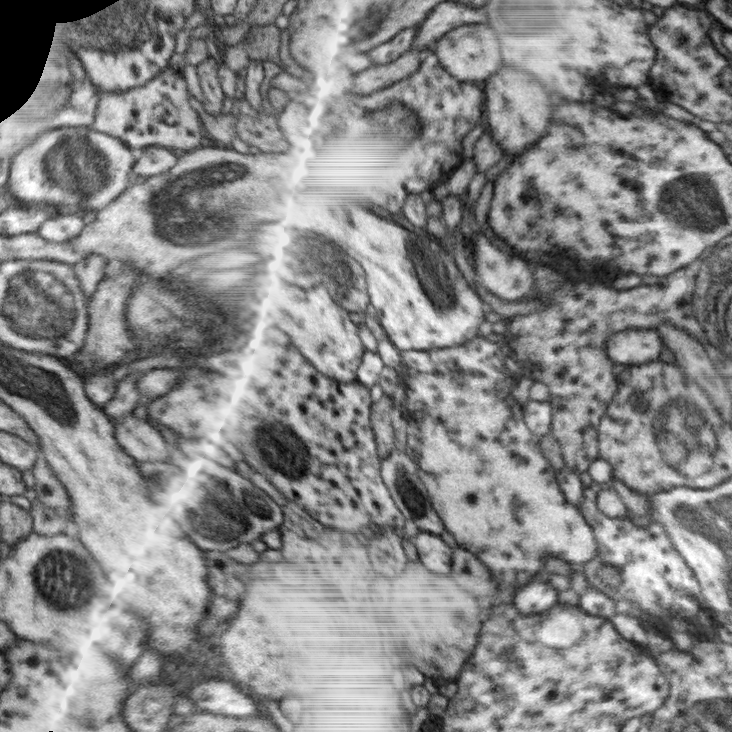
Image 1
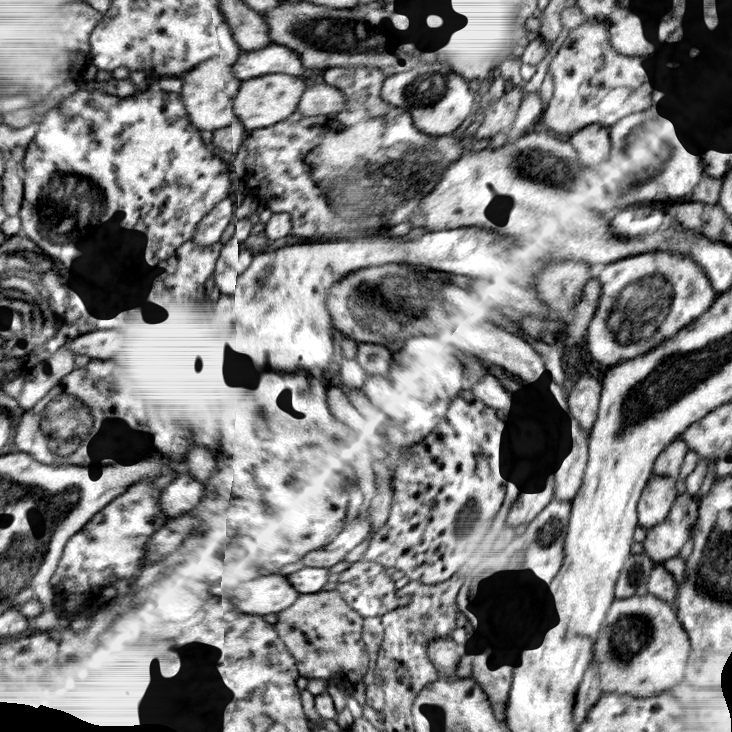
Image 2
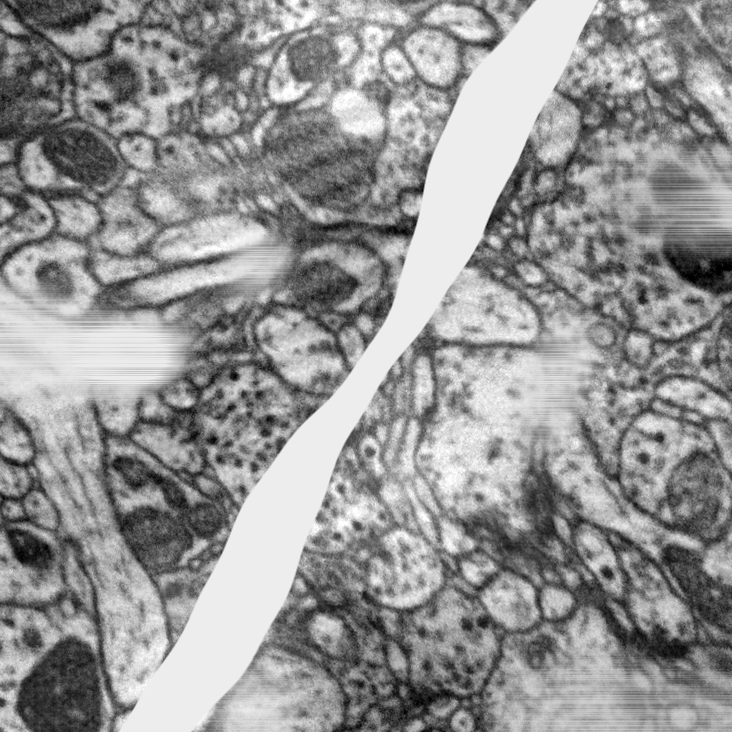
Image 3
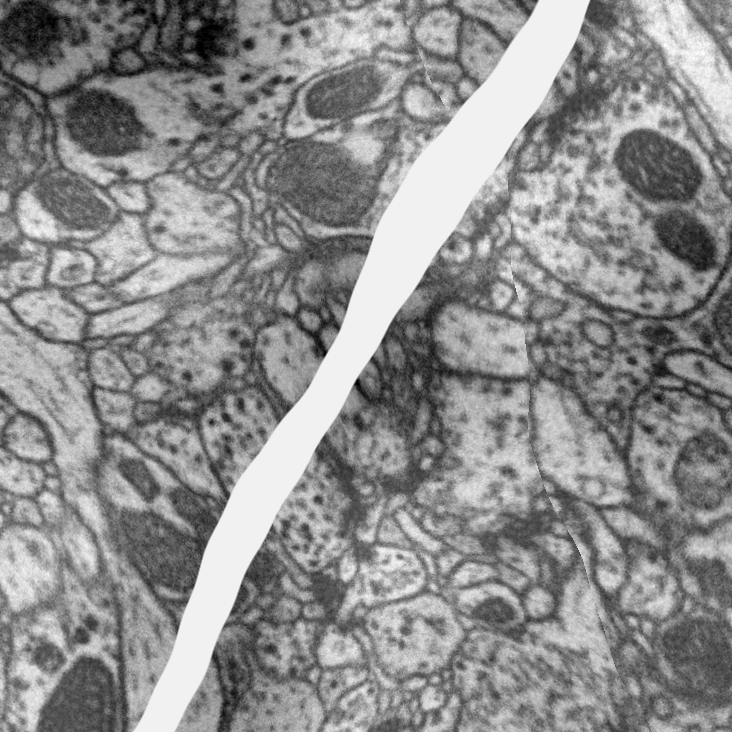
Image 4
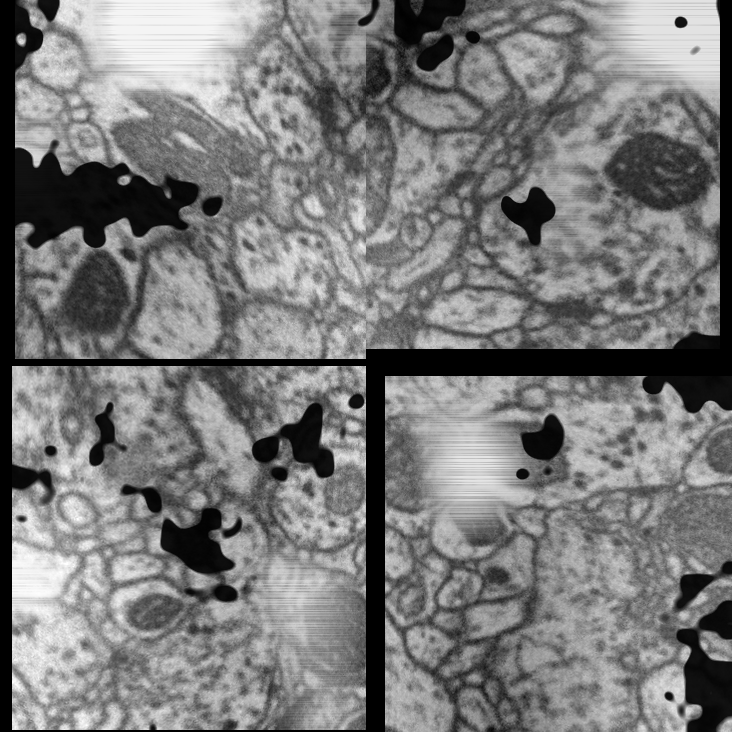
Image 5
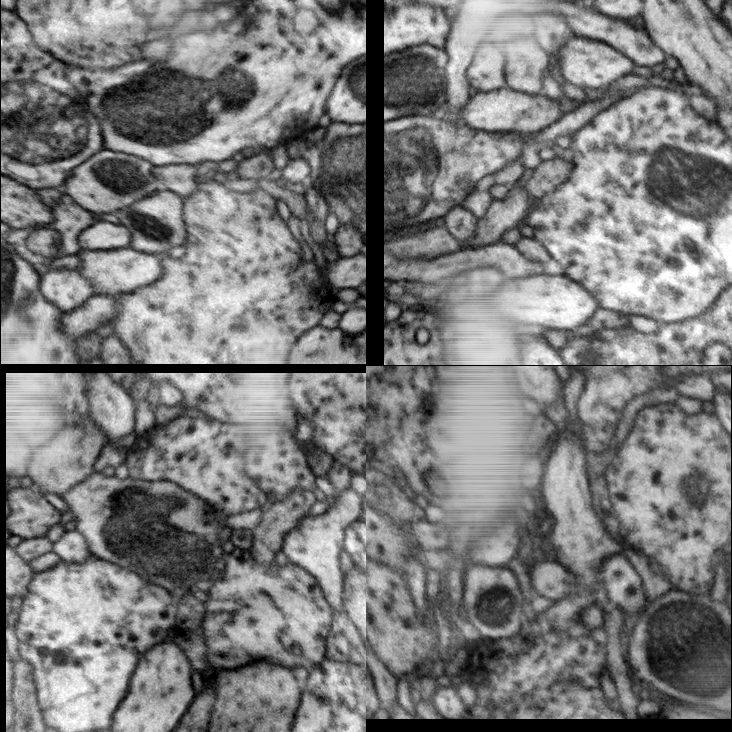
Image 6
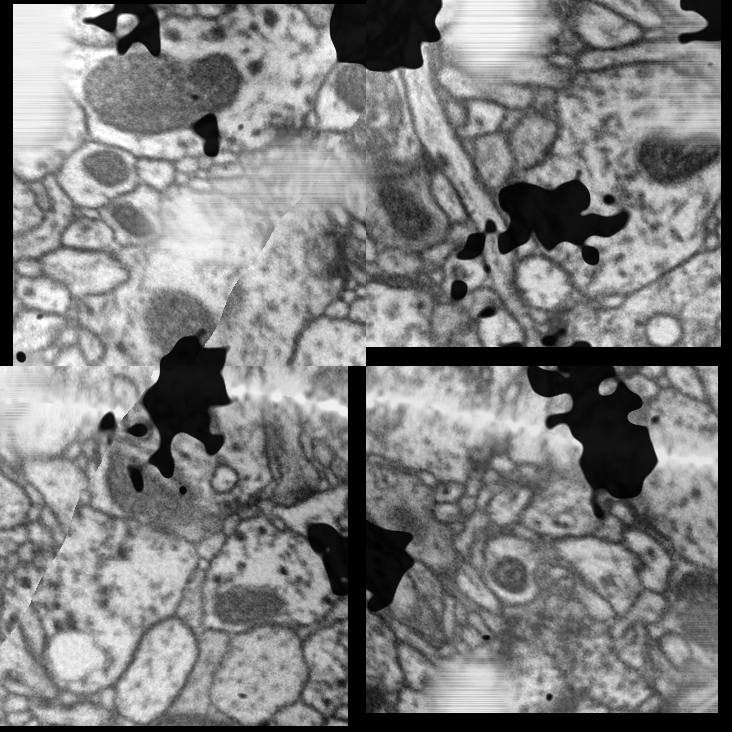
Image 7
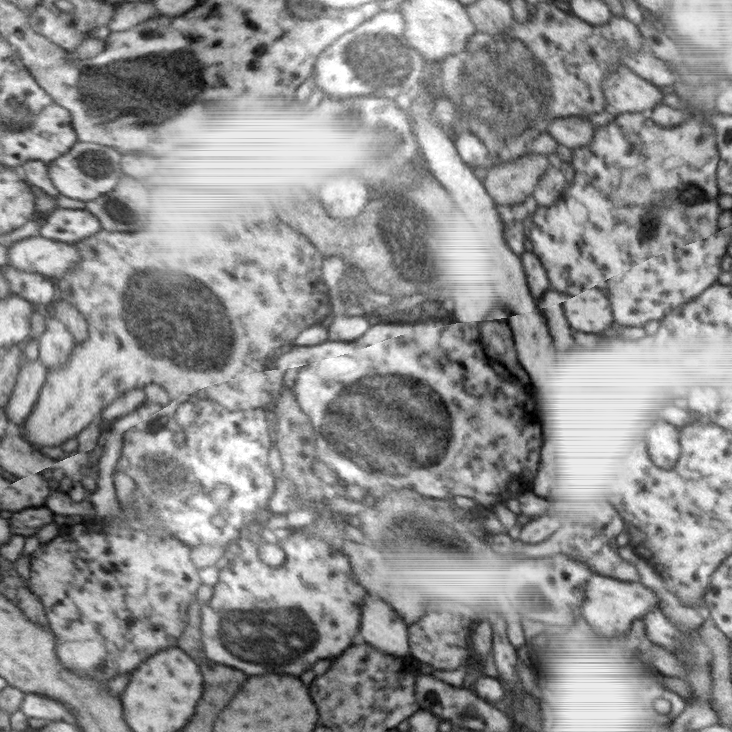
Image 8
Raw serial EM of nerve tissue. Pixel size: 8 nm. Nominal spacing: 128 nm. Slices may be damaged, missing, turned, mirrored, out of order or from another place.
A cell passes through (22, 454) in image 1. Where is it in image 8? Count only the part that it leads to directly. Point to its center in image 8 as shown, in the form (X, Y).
(150, 300)

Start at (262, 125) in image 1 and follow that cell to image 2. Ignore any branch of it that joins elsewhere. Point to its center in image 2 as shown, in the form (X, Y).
(502, 116)

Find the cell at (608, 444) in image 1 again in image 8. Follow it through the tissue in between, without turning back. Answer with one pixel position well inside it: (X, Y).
(685, 521)

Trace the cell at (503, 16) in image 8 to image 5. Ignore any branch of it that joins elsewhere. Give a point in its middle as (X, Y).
(482, 80)

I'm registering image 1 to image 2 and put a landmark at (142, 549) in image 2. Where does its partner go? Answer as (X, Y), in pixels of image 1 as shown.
(620, 567)

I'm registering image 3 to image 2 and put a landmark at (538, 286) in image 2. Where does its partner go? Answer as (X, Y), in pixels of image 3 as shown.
(152, 251)

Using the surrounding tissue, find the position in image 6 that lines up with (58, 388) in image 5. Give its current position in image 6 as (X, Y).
(410, 377)

